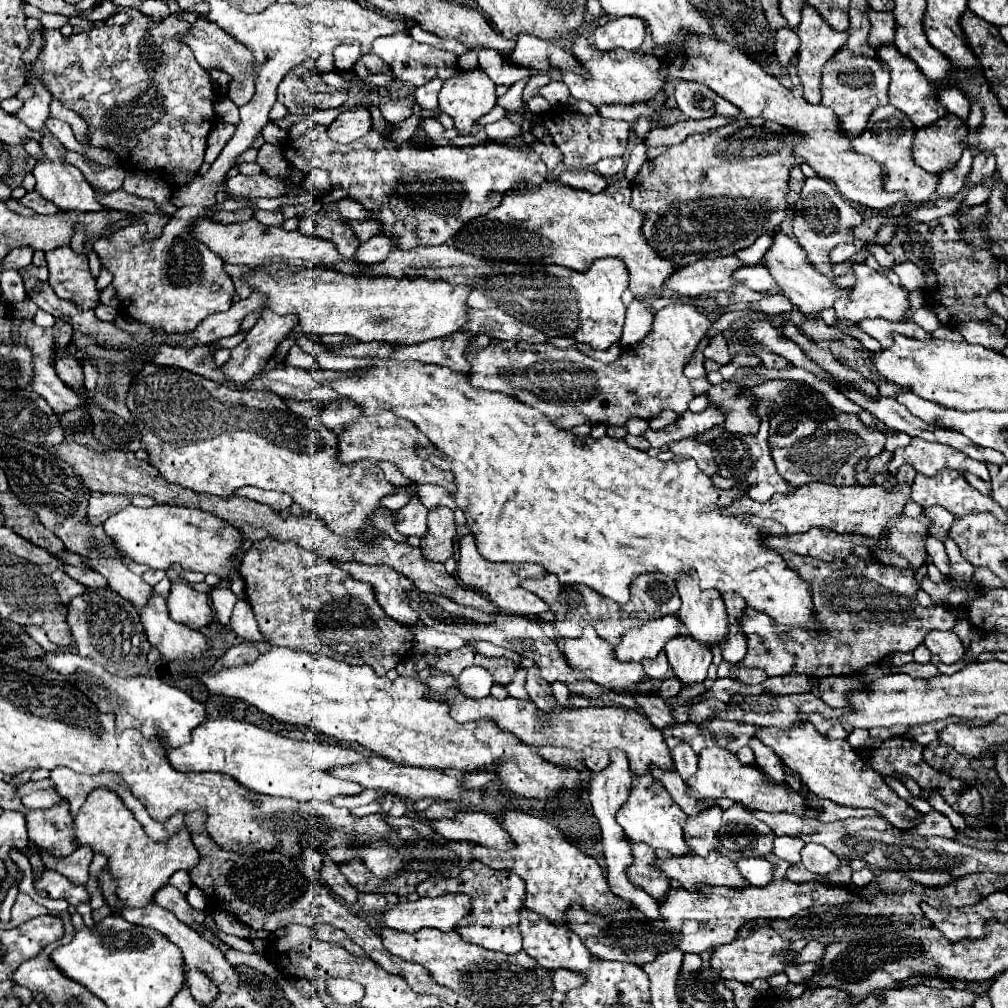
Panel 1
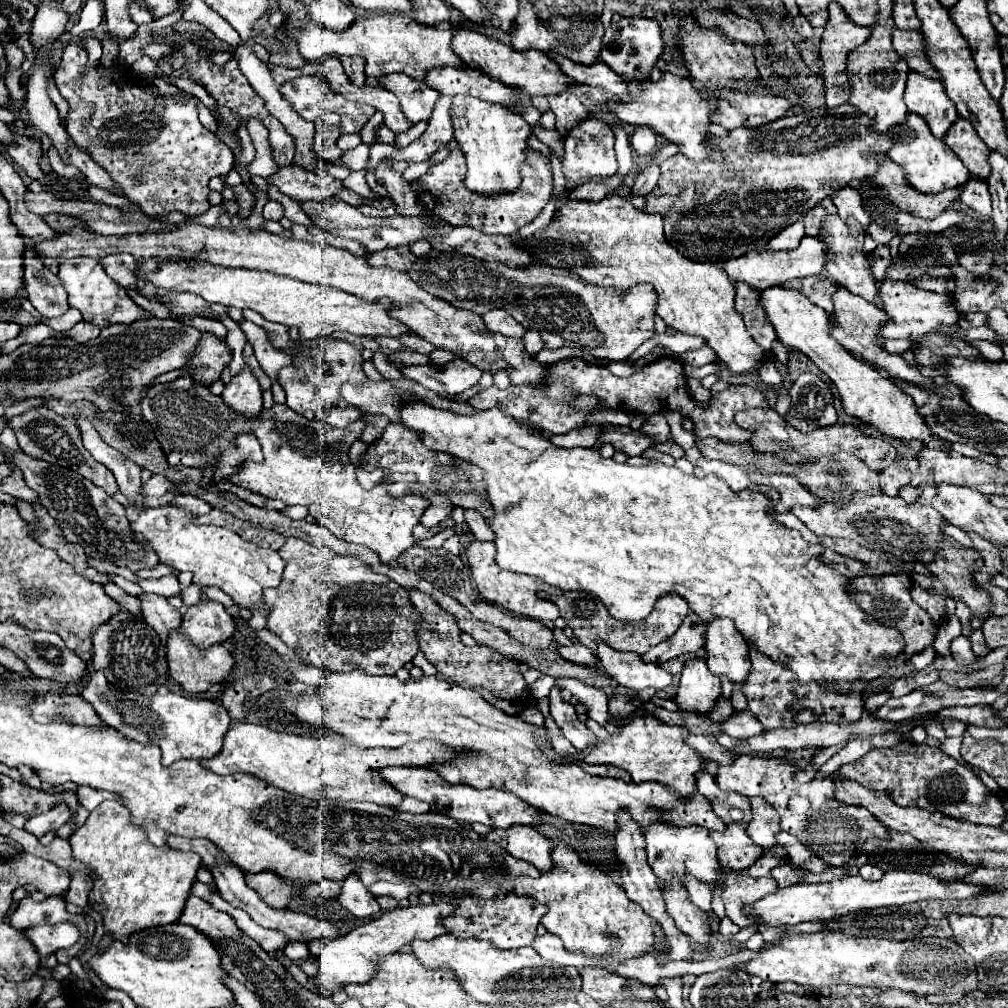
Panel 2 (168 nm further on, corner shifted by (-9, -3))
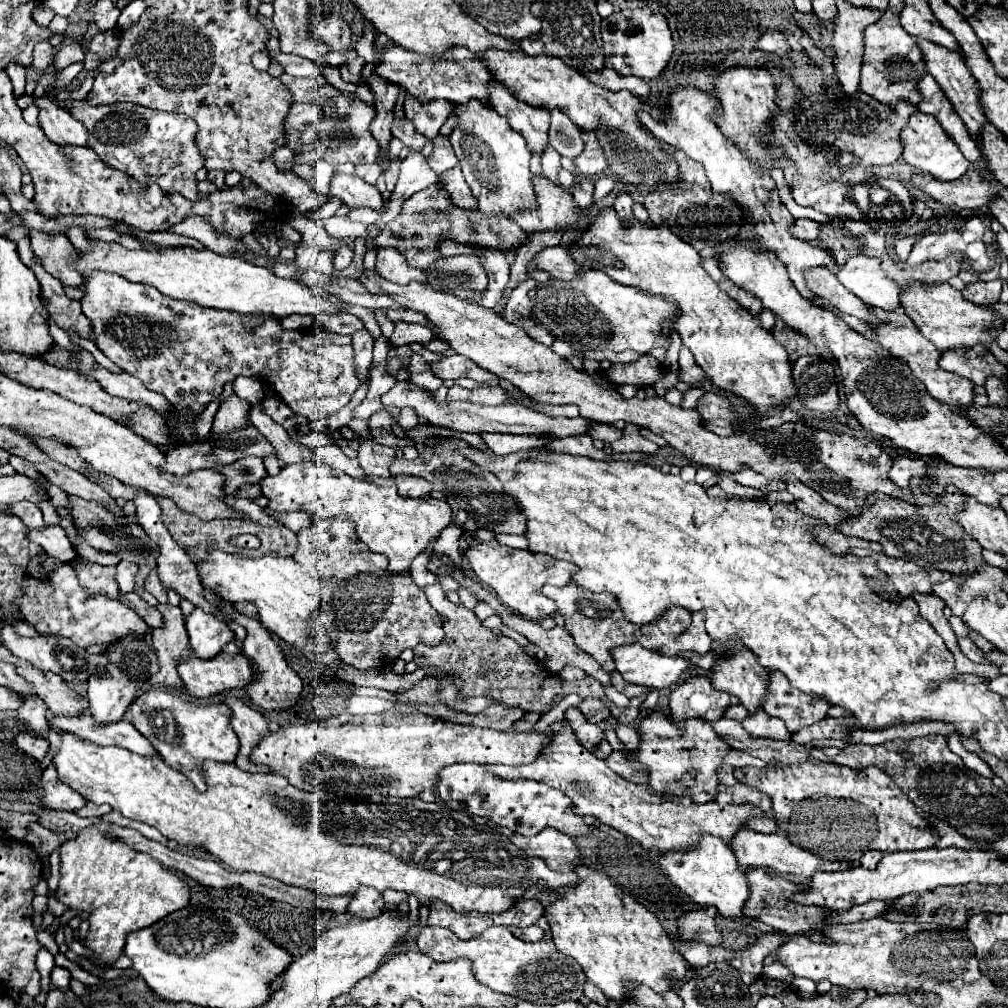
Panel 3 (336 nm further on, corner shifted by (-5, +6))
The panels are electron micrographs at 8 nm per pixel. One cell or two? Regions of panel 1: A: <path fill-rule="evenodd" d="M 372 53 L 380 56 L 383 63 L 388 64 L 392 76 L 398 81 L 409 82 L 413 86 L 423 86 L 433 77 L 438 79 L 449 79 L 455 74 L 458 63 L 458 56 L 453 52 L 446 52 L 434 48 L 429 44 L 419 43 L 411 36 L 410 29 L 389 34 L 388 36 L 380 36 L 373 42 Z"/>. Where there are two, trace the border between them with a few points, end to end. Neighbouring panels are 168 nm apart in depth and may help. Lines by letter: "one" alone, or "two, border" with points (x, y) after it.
A: one

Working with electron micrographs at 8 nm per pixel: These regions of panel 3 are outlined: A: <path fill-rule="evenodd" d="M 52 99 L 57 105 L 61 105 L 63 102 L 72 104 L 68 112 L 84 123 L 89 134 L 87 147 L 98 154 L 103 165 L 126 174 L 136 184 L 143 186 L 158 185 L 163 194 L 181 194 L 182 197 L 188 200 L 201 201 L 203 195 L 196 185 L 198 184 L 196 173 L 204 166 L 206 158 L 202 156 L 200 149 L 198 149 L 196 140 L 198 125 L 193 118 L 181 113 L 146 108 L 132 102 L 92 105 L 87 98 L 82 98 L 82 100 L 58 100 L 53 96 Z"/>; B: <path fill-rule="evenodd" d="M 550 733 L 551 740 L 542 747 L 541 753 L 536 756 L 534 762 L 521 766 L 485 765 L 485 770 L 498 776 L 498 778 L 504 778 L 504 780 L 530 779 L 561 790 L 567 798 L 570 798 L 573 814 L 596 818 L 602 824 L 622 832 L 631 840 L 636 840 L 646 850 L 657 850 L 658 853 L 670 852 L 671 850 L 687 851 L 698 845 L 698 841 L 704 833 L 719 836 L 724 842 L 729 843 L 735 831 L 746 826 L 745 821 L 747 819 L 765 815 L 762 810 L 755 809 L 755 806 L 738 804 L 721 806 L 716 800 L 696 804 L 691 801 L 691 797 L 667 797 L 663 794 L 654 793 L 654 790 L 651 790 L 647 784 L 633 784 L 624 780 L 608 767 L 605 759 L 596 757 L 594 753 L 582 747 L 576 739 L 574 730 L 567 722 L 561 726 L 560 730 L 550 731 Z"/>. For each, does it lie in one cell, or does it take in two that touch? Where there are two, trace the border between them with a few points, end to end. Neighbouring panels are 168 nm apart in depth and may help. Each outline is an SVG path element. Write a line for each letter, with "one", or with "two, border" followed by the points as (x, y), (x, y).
A: one
B: one

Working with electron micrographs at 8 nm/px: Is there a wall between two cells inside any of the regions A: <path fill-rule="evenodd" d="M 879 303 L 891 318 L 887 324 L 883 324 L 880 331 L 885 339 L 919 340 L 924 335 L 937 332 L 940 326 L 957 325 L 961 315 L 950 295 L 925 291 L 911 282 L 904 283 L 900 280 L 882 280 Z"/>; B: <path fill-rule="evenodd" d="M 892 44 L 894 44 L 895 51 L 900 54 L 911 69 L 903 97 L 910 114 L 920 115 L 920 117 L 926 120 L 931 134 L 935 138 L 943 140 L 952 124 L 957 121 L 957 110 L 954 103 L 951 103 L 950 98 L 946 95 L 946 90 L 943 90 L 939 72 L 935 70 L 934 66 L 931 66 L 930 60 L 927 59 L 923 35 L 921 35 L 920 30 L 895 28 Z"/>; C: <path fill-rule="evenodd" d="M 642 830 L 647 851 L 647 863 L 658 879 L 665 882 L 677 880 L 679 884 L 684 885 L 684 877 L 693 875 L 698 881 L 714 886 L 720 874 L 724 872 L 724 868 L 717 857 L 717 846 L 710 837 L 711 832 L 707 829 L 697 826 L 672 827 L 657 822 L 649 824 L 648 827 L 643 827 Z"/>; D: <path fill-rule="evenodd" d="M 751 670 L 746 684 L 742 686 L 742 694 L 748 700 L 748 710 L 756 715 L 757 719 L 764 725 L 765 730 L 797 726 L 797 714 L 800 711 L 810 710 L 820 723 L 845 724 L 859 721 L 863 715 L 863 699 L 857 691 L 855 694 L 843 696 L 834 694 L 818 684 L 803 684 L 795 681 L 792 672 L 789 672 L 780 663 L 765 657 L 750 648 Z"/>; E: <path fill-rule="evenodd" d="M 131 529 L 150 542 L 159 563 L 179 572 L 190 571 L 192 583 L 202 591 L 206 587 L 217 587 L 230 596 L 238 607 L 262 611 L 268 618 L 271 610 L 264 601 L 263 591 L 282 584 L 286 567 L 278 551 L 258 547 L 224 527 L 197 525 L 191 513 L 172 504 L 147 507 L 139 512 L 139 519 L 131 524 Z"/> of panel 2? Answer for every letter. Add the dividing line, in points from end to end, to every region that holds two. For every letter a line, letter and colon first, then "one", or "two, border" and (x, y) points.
A: one
B: two, border (911, 70), (925, 75), (939, 80)
C: one
D: one
E: one

